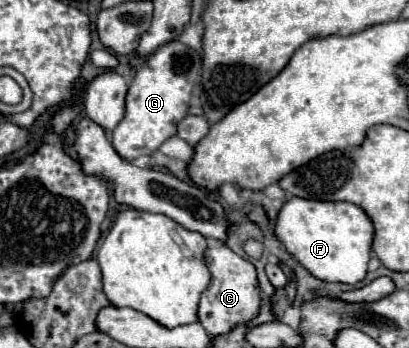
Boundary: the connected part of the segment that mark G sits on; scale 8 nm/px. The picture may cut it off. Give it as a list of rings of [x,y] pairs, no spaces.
[[[179,40],[157,48],[137,70],[125,104],[125,116],[111,132],[111,144],[125,160],[135,160],[141,154],[153,154],[167,138],[175,136],[177,124],[187,116],[193,84],[199,78],[201,56],[197,50]]]

